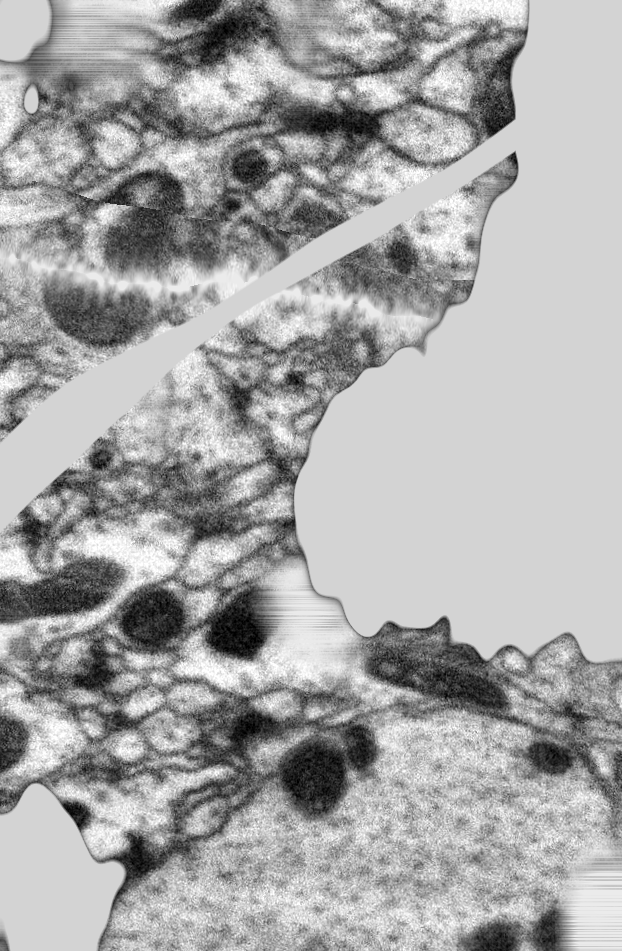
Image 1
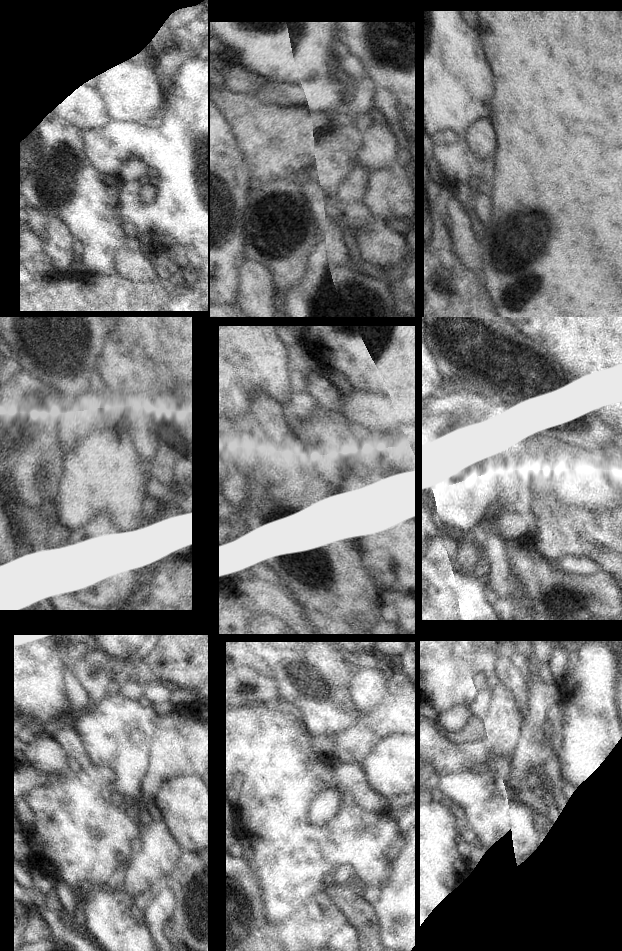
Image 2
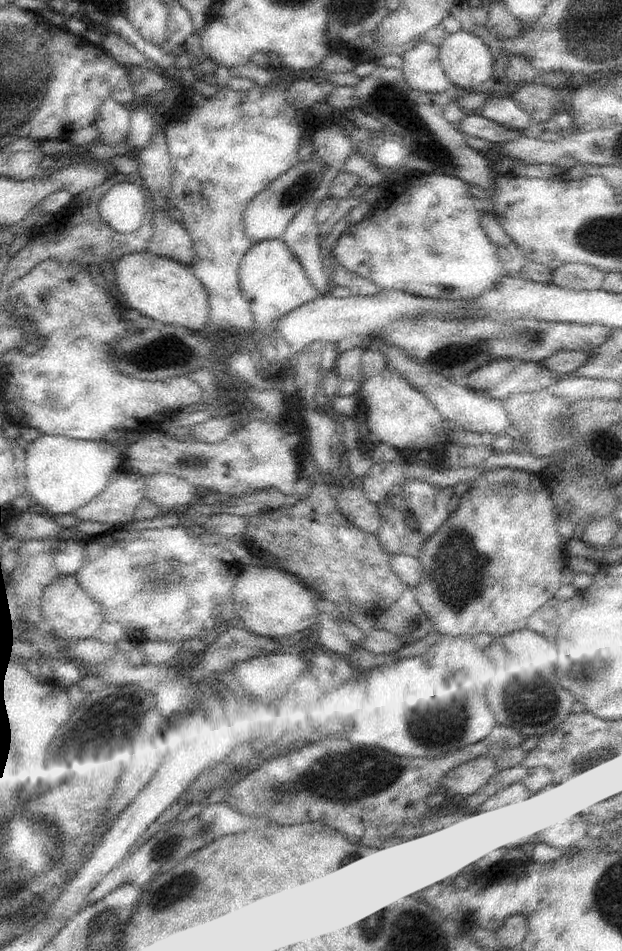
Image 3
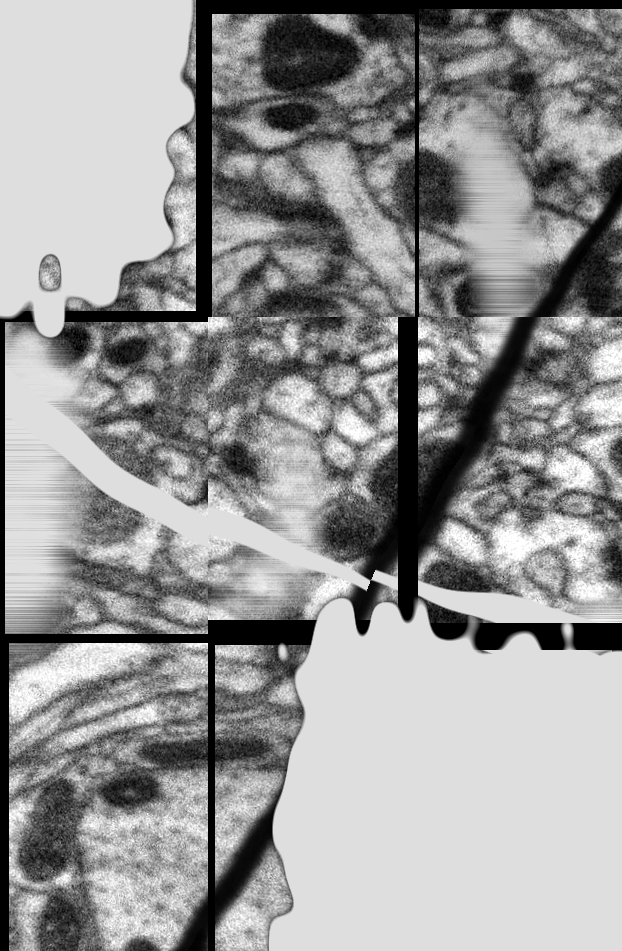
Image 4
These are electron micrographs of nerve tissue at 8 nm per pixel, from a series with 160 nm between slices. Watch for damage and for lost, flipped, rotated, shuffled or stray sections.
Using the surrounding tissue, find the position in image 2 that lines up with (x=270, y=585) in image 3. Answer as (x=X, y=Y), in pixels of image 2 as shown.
(x=395, y=561)

